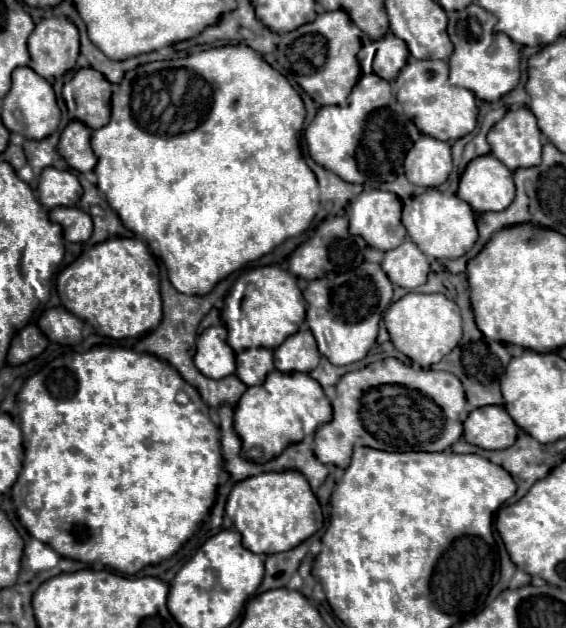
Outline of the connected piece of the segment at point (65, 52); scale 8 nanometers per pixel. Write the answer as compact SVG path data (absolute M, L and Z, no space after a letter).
M44 18L28 38L30 68L42 78L60 78L78 58L78 28L68 18Z

